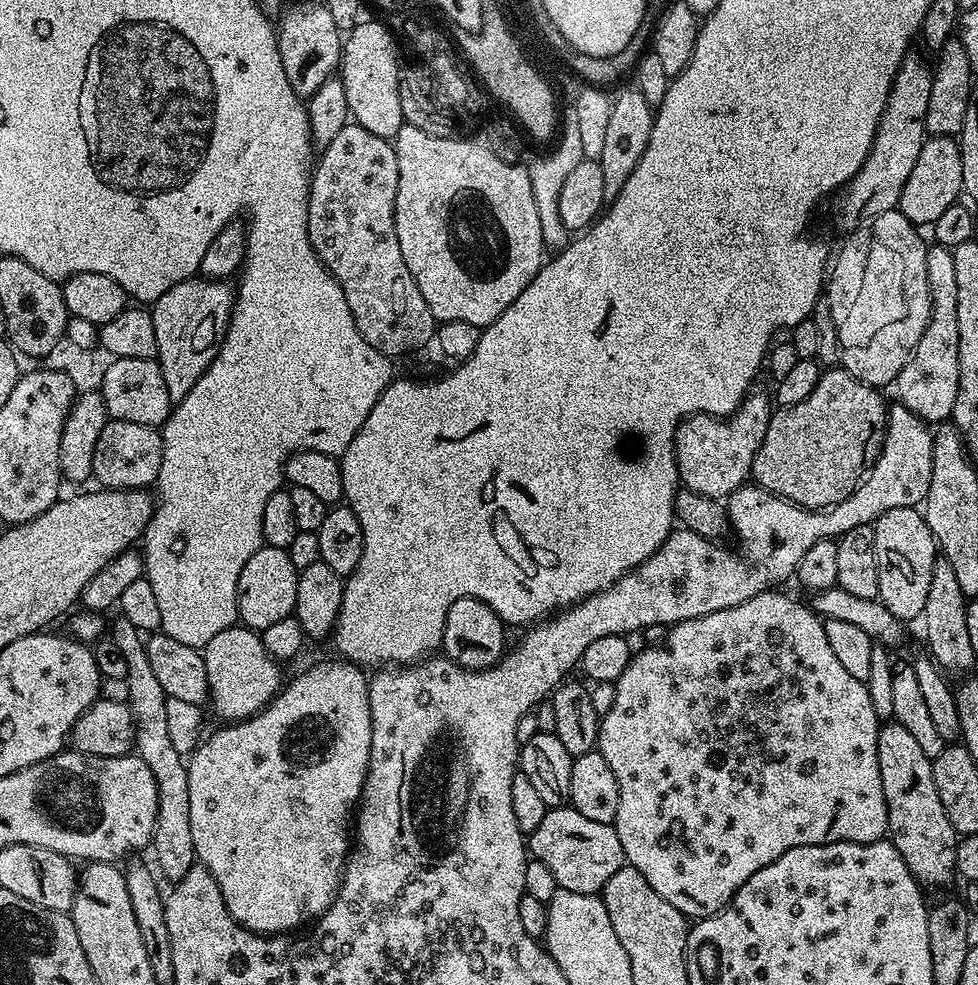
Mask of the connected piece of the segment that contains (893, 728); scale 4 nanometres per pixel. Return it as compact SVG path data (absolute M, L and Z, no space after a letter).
M884 722L878 734L878 770L882 778L882 794L886 798L888 832L892 845L902 854L902 862L912 871L912 876L921 885L948 884L956 872L956 845L958 837L946 810L942 810L942 798L938 798L938 786L934 786L933 757L926 755L915 738L906 731L906 726Z

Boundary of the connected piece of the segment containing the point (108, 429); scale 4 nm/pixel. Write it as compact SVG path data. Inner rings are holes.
M109 419L102 434L98 434L98 444L94 446L94 466L92 475L101 489L143 488L155 485L158 470L162 466L163 435L150 426L138 426L138 422L122 422Z

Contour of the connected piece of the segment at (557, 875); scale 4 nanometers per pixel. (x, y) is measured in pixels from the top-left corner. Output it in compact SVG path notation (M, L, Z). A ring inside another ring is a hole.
M570 806L549 808L538 830L527 837L526 844L535 859L550 866L557 888L574 890L574 894L594 896L603 893L606 882L610 882L610 877L618 874L618 870L626 864L615 827L585 818Z

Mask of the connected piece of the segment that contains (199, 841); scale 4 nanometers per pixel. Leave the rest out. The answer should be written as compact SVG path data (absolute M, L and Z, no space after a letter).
M343 658L316 664L305 672L300 672L292 681L285 683L272 701L247 720L220 726L212 737L201 739L194 751L187 757L188 785L190 786L190 835L194 837L197 861L207 868L216 879L218 890L226 902L226 910L234 919L252 932L261 934L288 934L299 924L307 925L324 915L325 910L336 900L340 881L344 879L344 865L350 851L350 825L354 820L360 796L364 793L364 783L370 762L372 745L372 719L370 718L369 677L359 664Z

